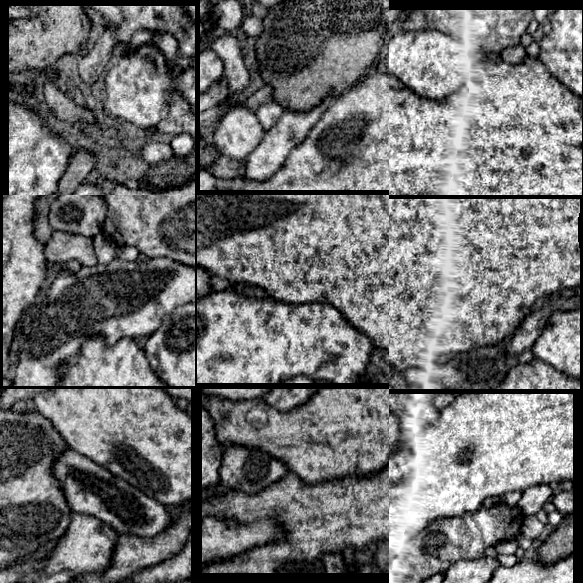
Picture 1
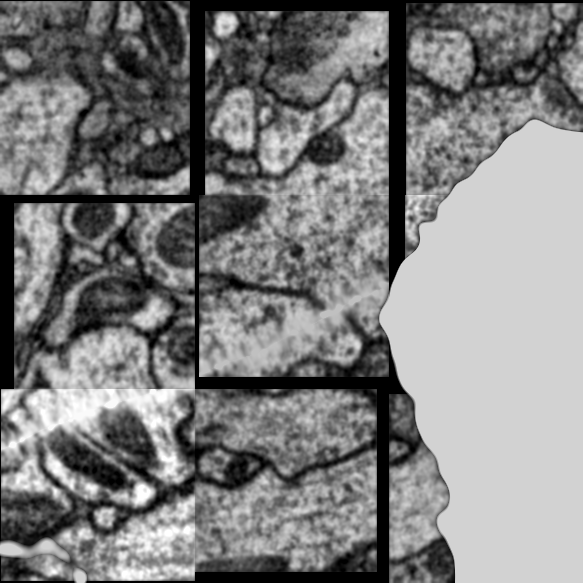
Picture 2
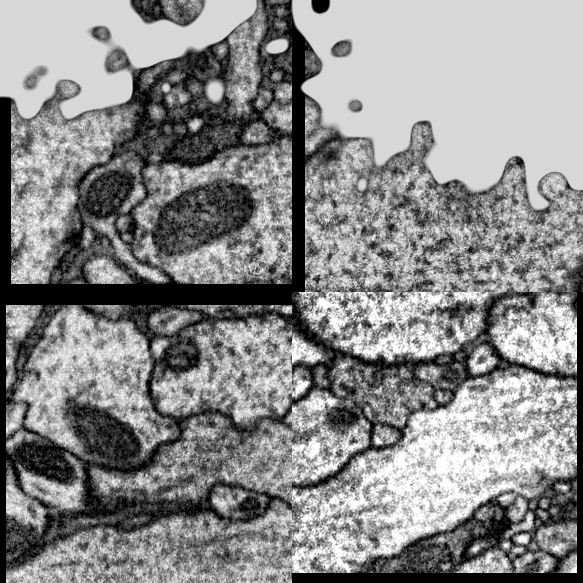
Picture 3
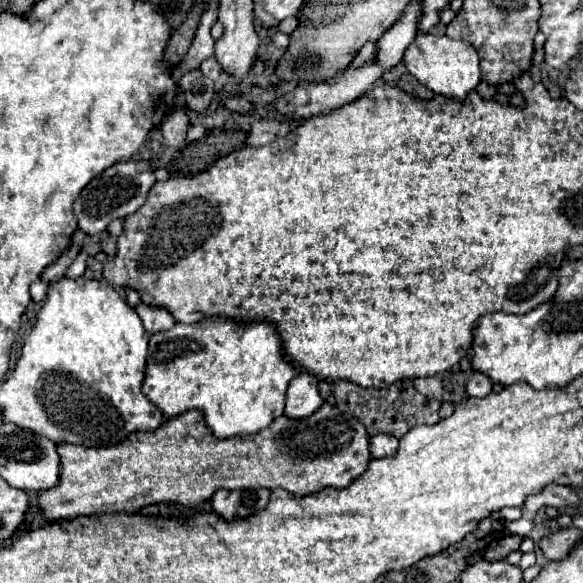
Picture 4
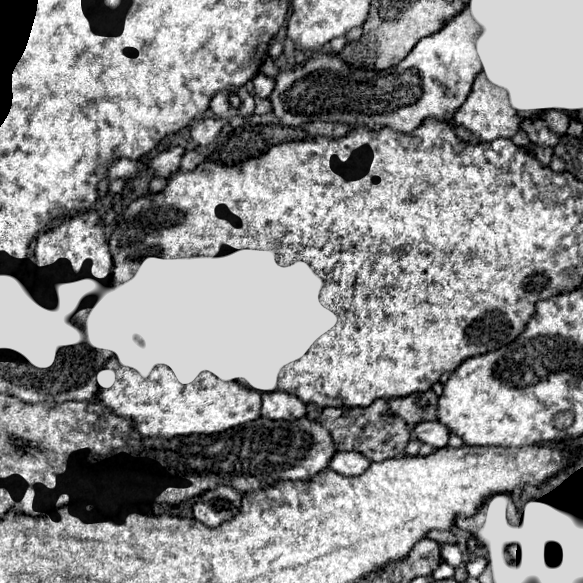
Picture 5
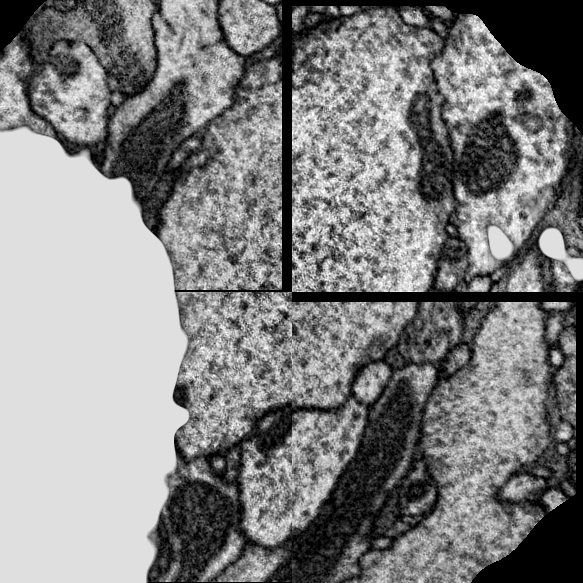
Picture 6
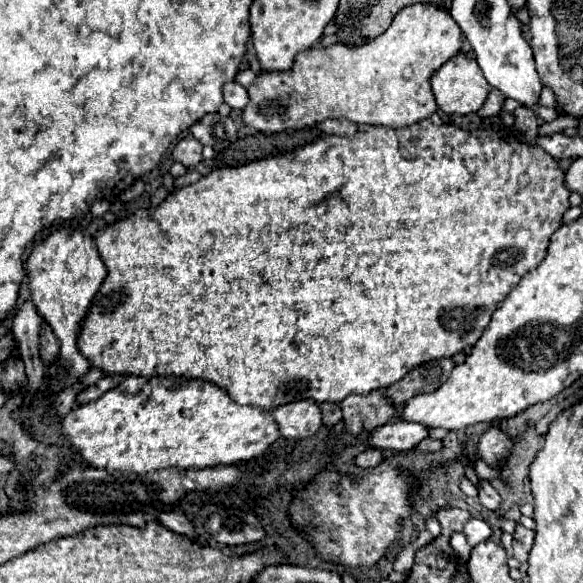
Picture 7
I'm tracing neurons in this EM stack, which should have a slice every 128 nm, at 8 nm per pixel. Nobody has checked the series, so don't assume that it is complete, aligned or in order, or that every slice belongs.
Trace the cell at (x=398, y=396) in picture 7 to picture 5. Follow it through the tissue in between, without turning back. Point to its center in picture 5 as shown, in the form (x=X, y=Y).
(x=423, y=406)

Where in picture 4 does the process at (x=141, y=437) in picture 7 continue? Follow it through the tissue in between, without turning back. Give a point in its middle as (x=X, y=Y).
(x=236, y=372)

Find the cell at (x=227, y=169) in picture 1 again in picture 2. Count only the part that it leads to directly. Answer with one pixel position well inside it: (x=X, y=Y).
(x=233, y=167)

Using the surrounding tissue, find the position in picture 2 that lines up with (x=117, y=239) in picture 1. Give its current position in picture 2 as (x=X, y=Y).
(x=123, y=243)

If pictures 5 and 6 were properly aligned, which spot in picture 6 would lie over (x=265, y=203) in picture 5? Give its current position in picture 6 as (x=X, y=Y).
(x=194, y=260)

